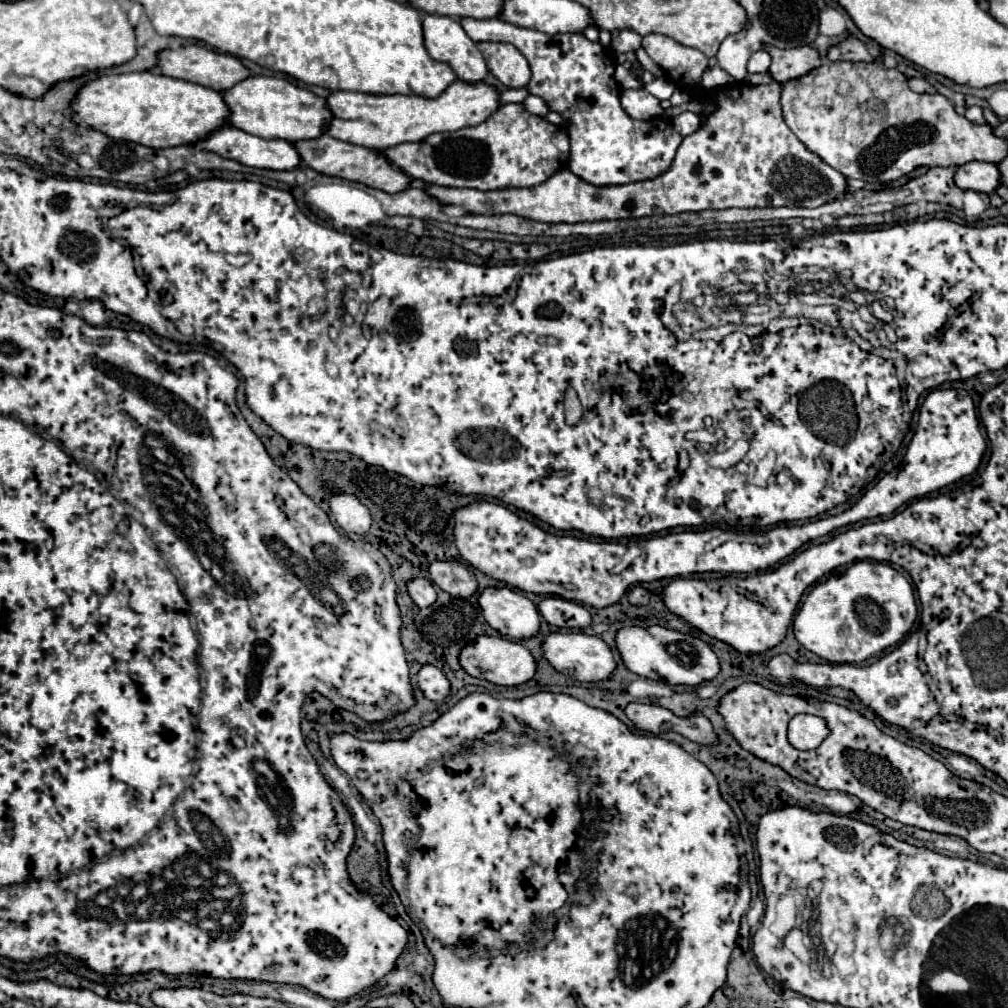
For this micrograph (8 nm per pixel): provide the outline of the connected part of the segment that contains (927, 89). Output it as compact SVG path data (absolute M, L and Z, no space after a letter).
M911 77L911 79L909 79L909 87L911 87L915 93L937 93L937 89L935 89L931 83L927 83L925 79L915 79L915 77Z

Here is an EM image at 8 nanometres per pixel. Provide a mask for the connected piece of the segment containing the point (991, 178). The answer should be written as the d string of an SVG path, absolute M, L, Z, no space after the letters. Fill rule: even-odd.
M979 161L955 167L953 179L959 189L971 189L977 193L993 193L993 189L1001 185L997 167L993 163L979 163Z

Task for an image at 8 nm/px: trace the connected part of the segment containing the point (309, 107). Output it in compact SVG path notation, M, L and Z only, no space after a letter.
M251 75L233 85L231 89L225 89L223 101L229 109L229 127L265 139L285 139L289 143L299 139L313 139L325 133L325 121L329 121L329 109L325 109L323 97L317 97L307 89L295 87L293 83L281 77Z

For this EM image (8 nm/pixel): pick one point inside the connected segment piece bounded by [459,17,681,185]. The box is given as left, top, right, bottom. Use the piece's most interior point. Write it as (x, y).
(574, 75)

